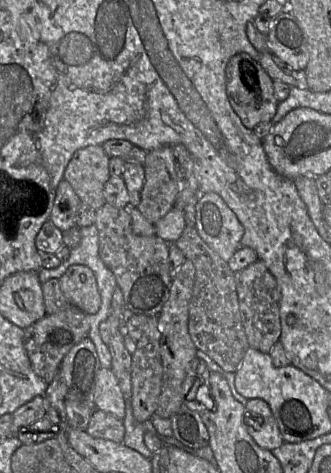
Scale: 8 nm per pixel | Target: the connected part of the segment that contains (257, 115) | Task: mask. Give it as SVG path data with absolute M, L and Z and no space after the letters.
M237 53L230 58L227 64L226 78L228 99L246 128L253 130L259 124L271 122L279 102L274 94L274 80L258 61L248 53Z

